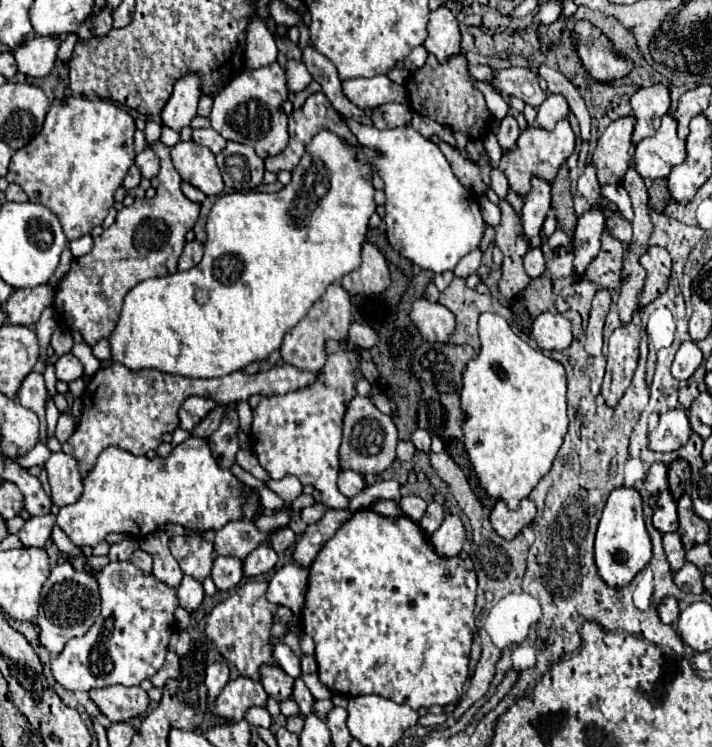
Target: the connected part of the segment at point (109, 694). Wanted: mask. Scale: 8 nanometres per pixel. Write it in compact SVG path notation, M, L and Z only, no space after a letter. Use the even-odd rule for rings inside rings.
M124 685L90 689L90 699L110 721L128 721L132 717L140 717L150 703L142 687L124 687Z

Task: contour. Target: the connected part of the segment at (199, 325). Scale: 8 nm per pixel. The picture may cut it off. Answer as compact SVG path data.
M320 131L312 143L308 145L306 155L300 159L298 167L292 173L292 183L286 185L278 193L265 193L260 191L250 192L231 192L228 195L222 195L208 217L206 223L206 233L208 241L204 243L204 257L198 265L194 265L188 271L178 271L174 275L166 277L156 277L156 279L146 279L140 281L136 287L128 291L122 303L122 311L118 317L118 323L114 331L108 337L110 343L110 355L112 361L124 365L130 371L140 371L140 369L158 369L162 373L174 373L174 375L184 375L184 377L200 377L200 379L210 379L210 377L224 377L228 373L240 371L246 365L254 361L264 361L272 351L276 351L282 345L282 339L288 329L292 329L298 321L302 321L308 313L308 309L322 297L324 289L330 283L340 283L342 277L350 271L354 271L360 265L360 247L366 239L368 231L368 219L376 211L374 203L374 187L370 185L370 167L360 163L356 159L358 147L346 145L340 137L336 137L330 131Z

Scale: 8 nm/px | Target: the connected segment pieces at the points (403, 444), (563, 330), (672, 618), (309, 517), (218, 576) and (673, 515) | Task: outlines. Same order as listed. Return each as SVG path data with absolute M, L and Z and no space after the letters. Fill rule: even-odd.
M400 441L398 447L396 447L396 459L398 461L410 461L412 455L414 455L414 445L410 441Z
M540 313L532 325L532 337L540 349L546 351L564 351L572 343L572 325L560 313Z
M666 597L662 599L662 603L658 605L658 615L662 619L662 623L676 623L680 609L678 609L678 601L674 601L674 597Z
M314 505L314 507L306 507L304 511L302 511L302 519L304 519L304 523L306 525L310 525L310 523L314 523L322 513L324 513L324 505Z
M216 557L212 567L212 579L220 591L234 589L242 581L242 559Z
M664 491L656 503L652 525L660 533L672 533L678 529L678 511L676 511L676 501L670 497L668 491Z

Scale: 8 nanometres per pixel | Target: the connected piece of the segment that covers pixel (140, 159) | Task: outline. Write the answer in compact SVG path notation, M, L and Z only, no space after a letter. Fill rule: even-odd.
M146 147L142 153L138 153L138 155L136 155L136 167L140 169L142 177L152 179L152 177L156 177L156 175L158 175L160 159L158 159L158 155L156 155L150 147Z

